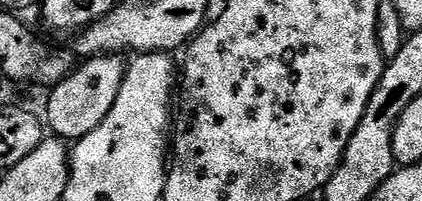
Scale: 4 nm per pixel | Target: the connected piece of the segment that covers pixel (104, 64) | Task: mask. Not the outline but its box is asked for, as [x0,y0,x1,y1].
[46,55,126,141]

